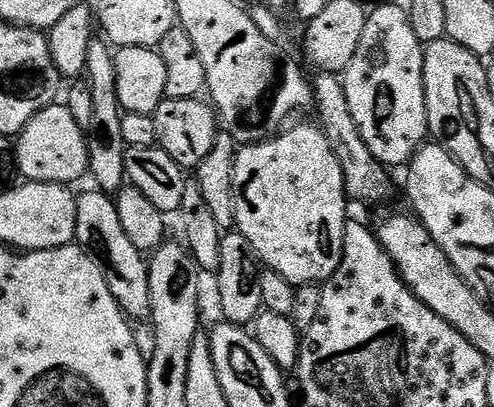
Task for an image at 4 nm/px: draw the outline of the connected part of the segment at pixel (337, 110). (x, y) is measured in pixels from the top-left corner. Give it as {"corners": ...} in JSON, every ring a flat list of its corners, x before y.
{"corners":[[320,73,317,76,317,79,311,80,314,112,317,115,315,118,319,126,324,128,326,141,330,141,330,149,334,149,342,165,344,188,348,190,349,200,353,204,386,202,392,195,389,172,383,163,377,161,374,153,366,149,366,141,362,141,362,133,358,133,358,125,354,125,354,117,350,117,350,104,346,101,343,82,332,73]]}

